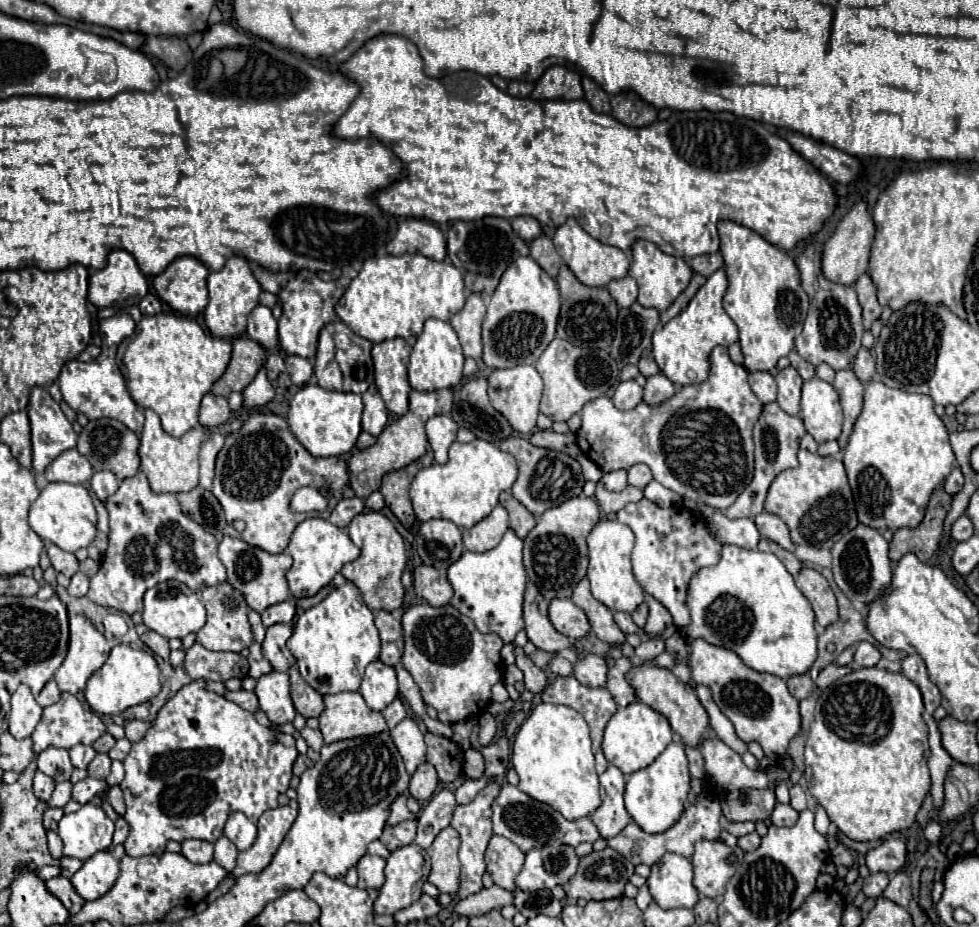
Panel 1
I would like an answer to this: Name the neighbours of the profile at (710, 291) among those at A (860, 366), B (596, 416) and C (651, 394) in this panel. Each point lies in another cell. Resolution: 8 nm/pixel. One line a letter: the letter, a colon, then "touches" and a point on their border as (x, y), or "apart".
A: apart
B: touches (709, 368)
C: touches (669, 378)

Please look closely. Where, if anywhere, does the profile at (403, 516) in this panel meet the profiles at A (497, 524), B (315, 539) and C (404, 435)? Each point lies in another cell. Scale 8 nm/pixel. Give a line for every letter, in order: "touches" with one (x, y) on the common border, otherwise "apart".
A: apart
B: apart
C: touches (400, 468)

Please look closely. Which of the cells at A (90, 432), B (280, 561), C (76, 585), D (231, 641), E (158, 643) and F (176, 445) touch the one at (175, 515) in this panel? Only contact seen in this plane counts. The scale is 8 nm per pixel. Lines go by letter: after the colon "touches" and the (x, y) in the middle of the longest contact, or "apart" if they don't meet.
A: touches (130, 476)
B: touches (222, 562)
C: touches (88, 586)
D: touches (211, 585)
E: apart
F: touches (150, 486)

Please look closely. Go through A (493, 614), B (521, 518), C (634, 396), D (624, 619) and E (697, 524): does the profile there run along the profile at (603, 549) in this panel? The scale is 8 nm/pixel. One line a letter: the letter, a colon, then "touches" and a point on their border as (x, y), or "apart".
A: apart
B: apart
C: apart
D: touches (622, 611)
E: touches (631, 553)

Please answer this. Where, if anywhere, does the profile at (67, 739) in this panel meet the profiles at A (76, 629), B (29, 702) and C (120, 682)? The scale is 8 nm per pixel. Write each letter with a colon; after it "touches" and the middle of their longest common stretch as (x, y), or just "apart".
A: touches (70, 692)
B: touches (38, 722)
C: touches (92, 708)

